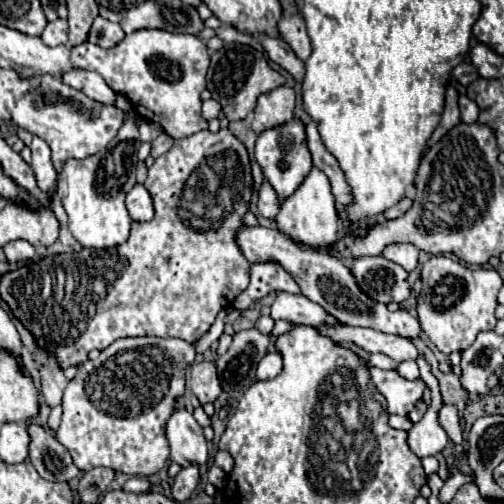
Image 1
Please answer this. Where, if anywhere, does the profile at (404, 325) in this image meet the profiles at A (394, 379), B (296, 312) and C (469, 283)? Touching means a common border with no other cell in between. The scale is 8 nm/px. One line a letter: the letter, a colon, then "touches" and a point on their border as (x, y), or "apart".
A: apart
B: touches (321, 306)
C: touches (419, 324)

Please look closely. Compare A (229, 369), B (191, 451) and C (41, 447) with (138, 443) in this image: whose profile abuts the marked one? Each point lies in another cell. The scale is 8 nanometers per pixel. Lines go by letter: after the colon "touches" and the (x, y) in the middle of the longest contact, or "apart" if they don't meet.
A: apart
B: touches (165, 433)
C: touches (69, 453)

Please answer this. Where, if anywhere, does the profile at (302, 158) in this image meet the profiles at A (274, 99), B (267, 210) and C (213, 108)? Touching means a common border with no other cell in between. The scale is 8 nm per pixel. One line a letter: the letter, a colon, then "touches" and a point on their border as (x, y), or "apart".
A: touches (275, 125)
B: touches (274, 189)
C: apart

